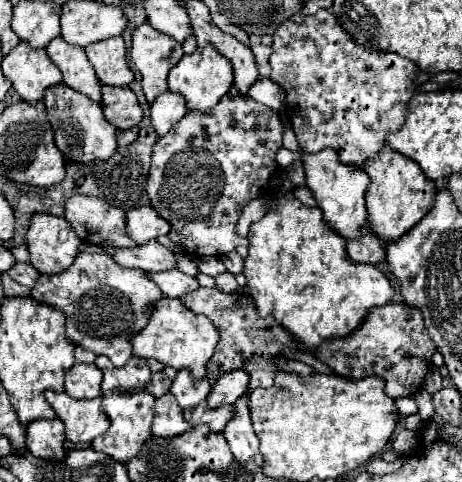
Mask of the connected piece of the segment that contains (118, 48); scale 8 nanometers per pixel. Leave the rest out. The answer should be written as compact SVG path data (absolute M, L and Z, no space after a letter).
M121 36L103 40L99 44L91 44L85 48L87 58L105 86L129 86L135 76L127 64L127 48Z

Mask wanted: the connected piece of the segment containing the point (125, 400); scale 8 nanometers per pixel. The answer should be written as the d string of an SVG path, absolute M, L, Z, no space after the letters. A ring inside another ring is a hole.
M145 390L127 396L119 396L117 392L111 396L103 396L103 410L111 420L111 428L103 436L97 436L91 442L91 448L95 448L97 452L105 452L107 456L119 460L121 464L127 464L131 458L135 458L141 452L143 444L151 438L151 422L155 416L153 408L155 408L155 398Z

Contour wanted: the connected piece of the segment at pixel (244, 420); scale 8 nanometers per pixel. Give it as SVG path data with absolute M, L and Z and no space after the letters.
M241 396L235 402L235 406L237 406L235 420L231 420L231 424L227 424L227 432L223 432L223 436L229 442L233 458L239 464L245 464L255 454L259 454L259 440L257 440L257 436L253 432L253 426L251 426L247 396Z

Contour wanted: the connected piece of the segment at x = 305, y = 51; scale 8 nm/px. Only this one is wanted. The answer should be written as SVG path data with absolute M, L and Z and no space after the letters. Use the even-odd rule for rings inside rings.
M319 10L315 16L307 16L303 12L293 14L275 30L271 50L271 80L277 82L287 94L287 114L303 152L335 148L343 164L363 168L367 160L377 158L385 148L385 136L403 126L407 100L411 100L415 92L415 64L399 54L369 52L365 46L357 46L355 40L339 28L333 12Z

